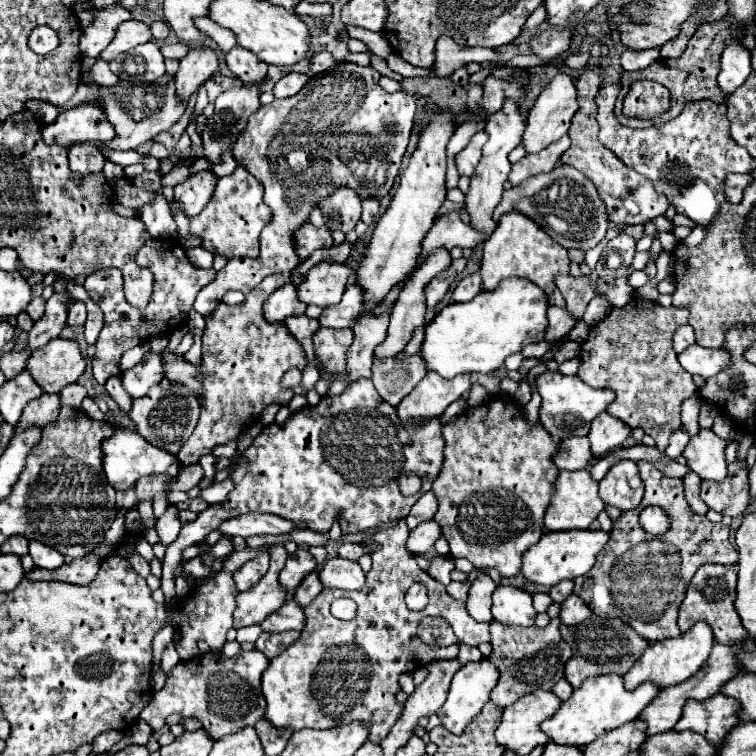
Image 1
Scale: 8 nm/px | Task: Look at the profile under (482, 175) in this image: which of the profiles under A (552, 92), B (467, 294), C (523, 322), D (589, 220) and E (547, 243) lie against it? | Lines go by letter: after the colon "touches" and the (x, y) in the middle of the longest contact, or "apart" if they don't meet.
A: touches (523, 132)
B: apart
C: apart
D: touches (496, 207)
E: touches (494, 231)

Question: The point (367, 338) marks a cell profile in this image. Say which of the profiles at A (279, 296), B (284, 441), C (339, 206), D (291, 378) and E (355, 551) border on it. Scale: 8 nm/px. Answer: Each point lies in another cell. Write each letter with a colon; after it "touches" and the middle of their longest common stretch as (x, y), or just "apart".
A: apart
B: touches (347, 386)
C: apart
D: apart
E: apart

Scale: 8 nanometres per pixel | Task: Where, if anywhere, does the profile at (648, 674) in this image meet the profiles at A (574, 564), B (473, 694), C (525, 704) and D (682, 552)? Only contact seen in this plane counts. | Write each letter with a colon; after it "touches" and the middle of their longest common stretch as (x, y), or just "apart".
A: apart
B: apart
C: apart
D: touches (665, 638)

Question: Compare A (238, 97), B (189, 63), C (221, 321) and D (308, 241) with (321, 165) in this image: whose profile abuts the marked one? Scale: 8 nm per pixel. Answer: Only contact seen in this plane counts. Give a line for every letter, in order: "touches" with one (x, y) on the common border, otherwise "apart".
A: touches (245, 126)
B: apart
C: touches (265, 278)
D: touches (294, 241)

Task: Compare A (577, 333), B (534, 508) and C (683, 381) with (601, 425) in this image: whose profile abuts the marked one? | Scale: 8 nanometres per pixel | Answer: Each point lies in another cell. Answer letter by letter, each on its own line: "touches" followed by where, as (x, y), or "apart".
A: apart
B: apart
C: touches (620, 420)

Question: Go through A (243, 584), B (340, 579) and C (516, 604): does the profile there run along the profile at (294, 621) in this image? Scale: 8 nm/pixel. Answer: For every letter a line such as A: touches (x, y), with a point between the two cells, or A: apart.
A: apart
B: apart
C: apart

